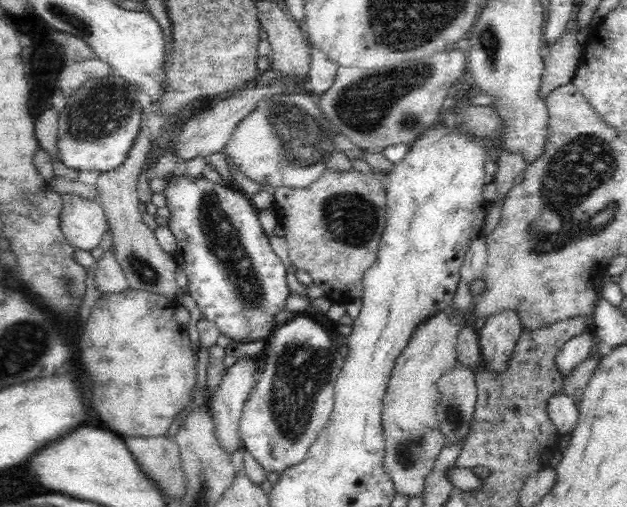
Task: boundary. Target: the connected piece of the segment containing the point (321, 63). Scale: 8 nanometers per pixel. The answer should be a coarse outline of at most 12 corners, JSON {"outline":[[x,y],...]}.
{"outline":[[308,41],[312,55],[306,88],[320,97],[333,85],[339,66]]}

